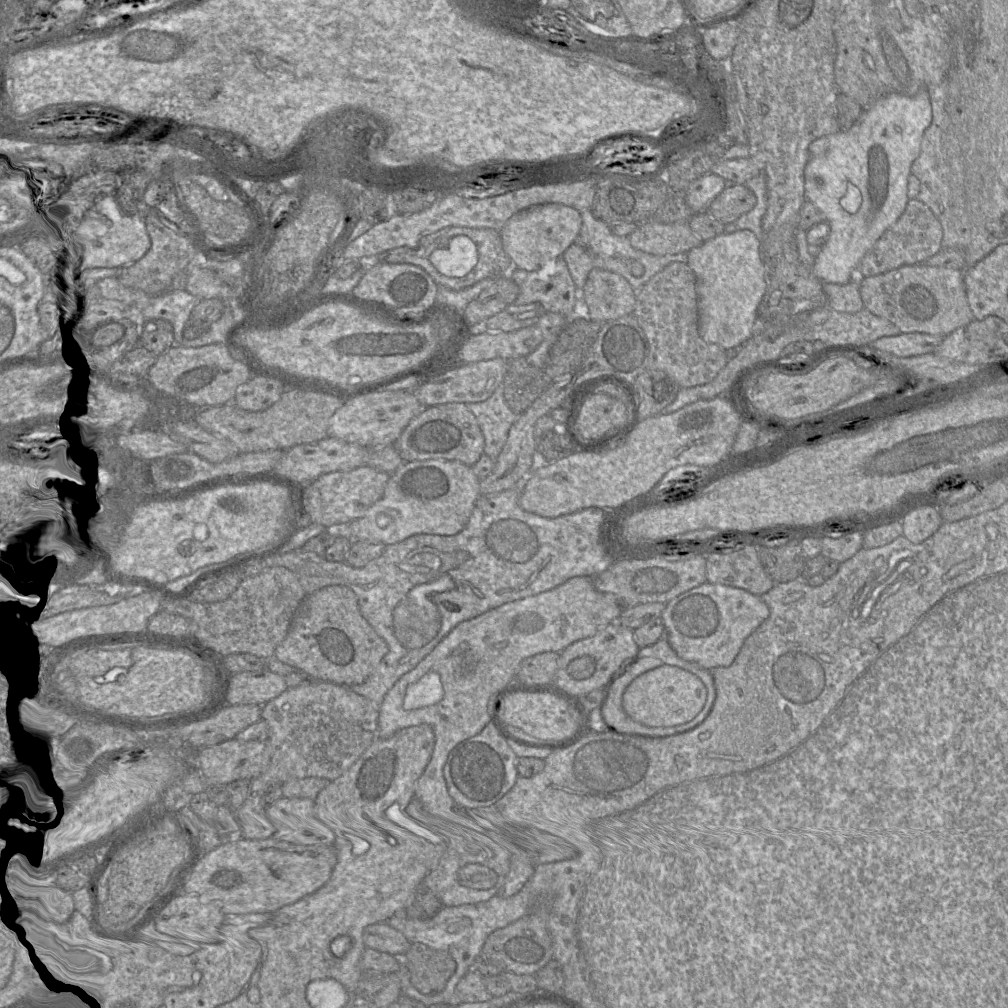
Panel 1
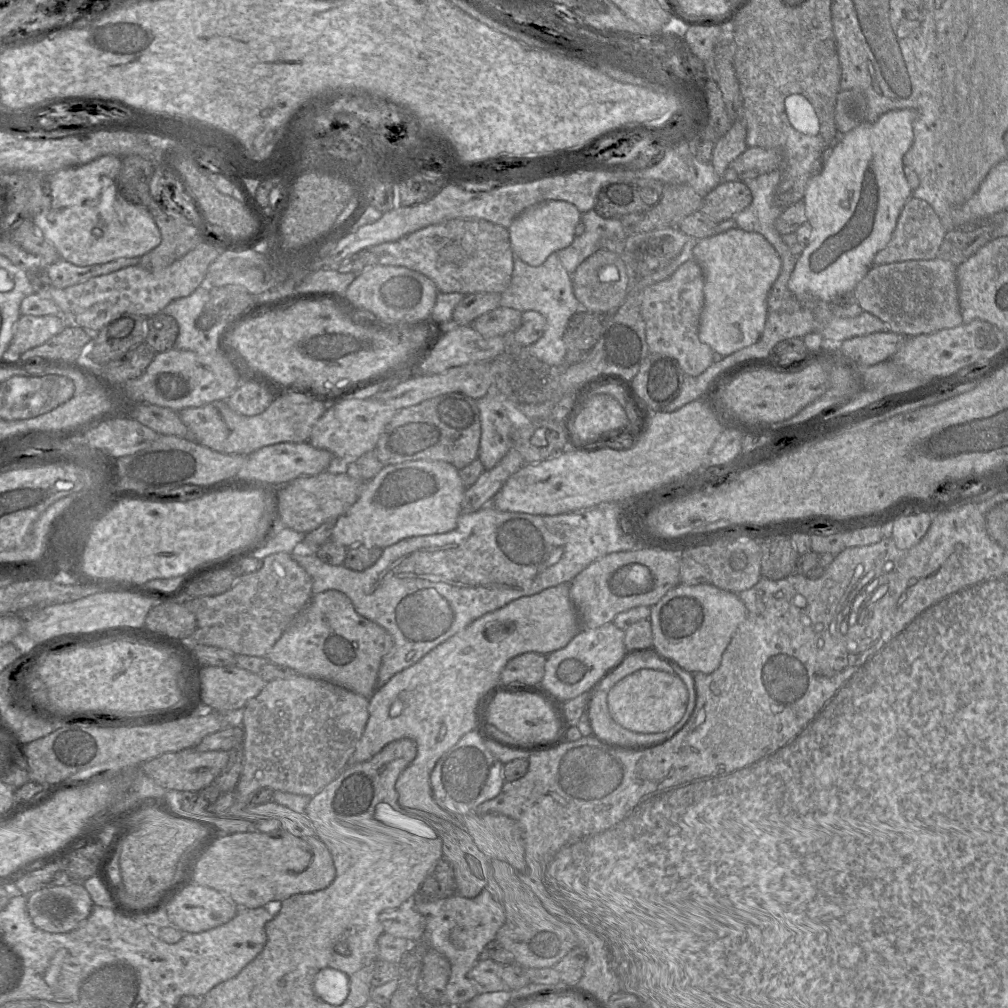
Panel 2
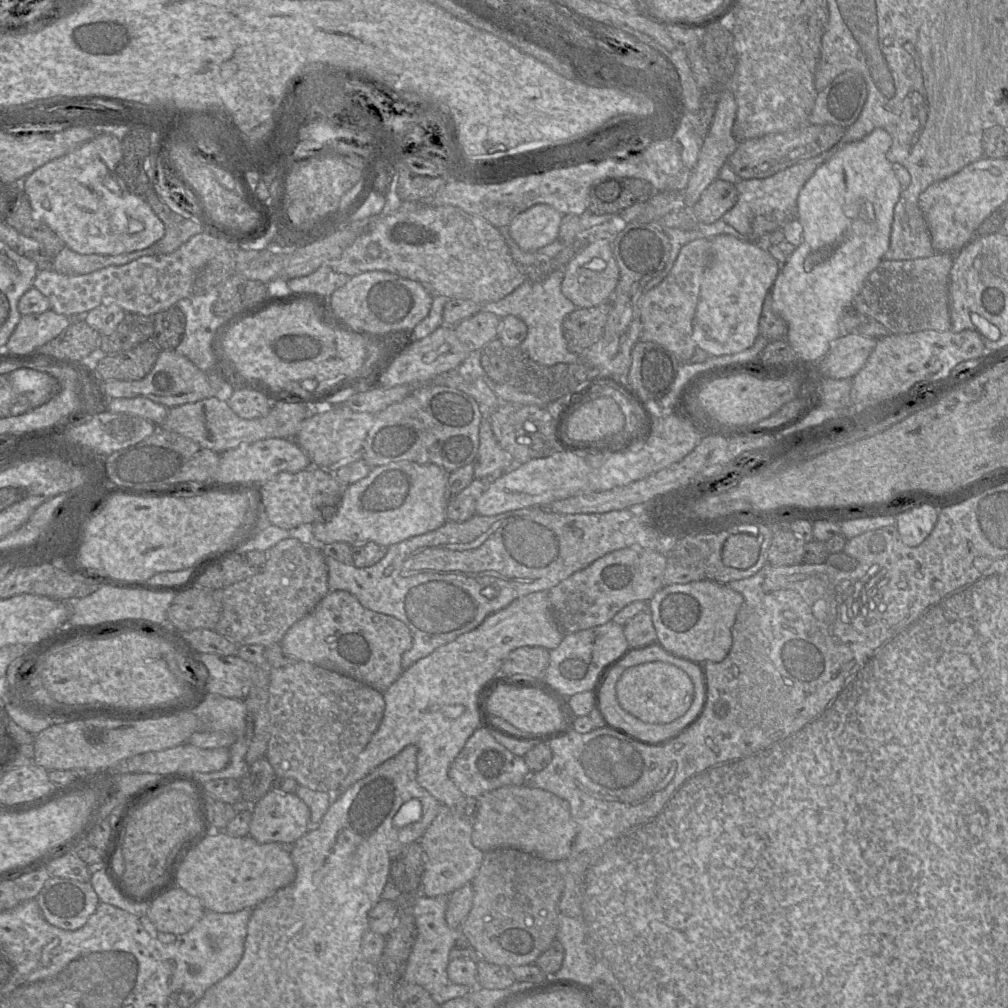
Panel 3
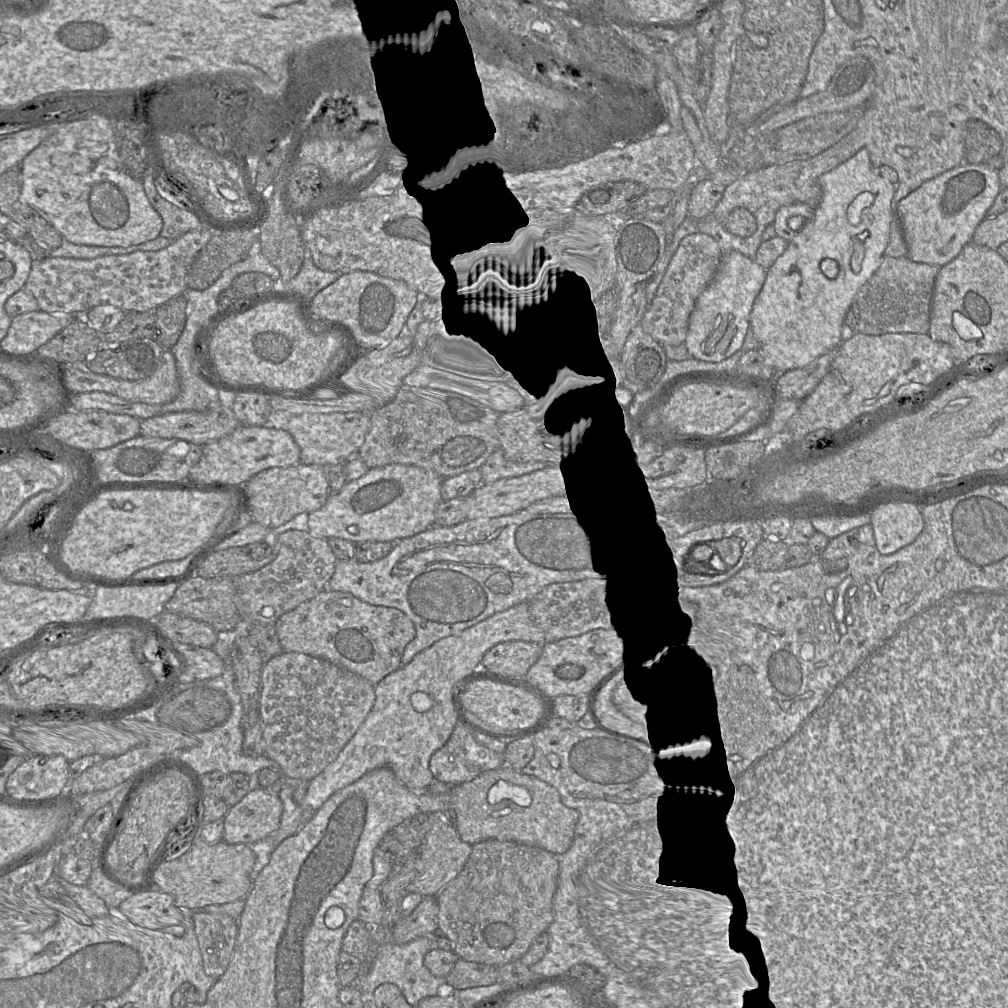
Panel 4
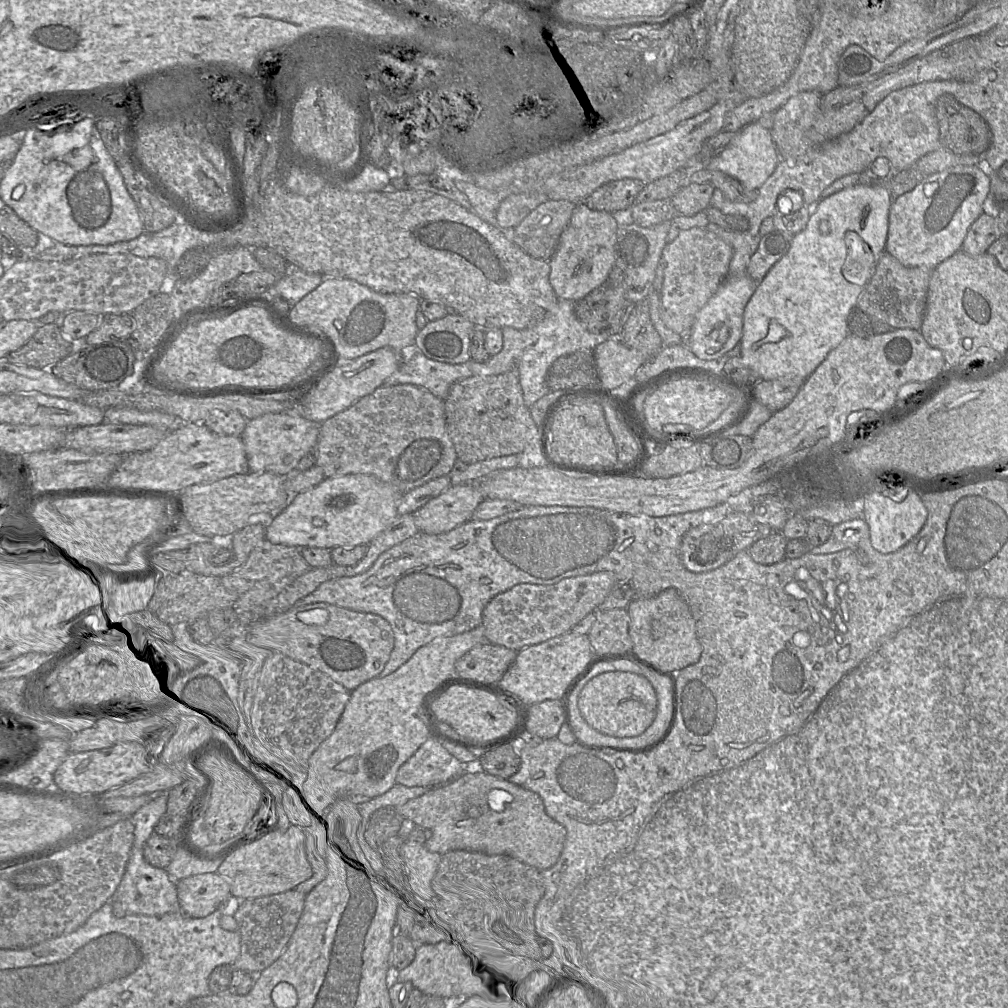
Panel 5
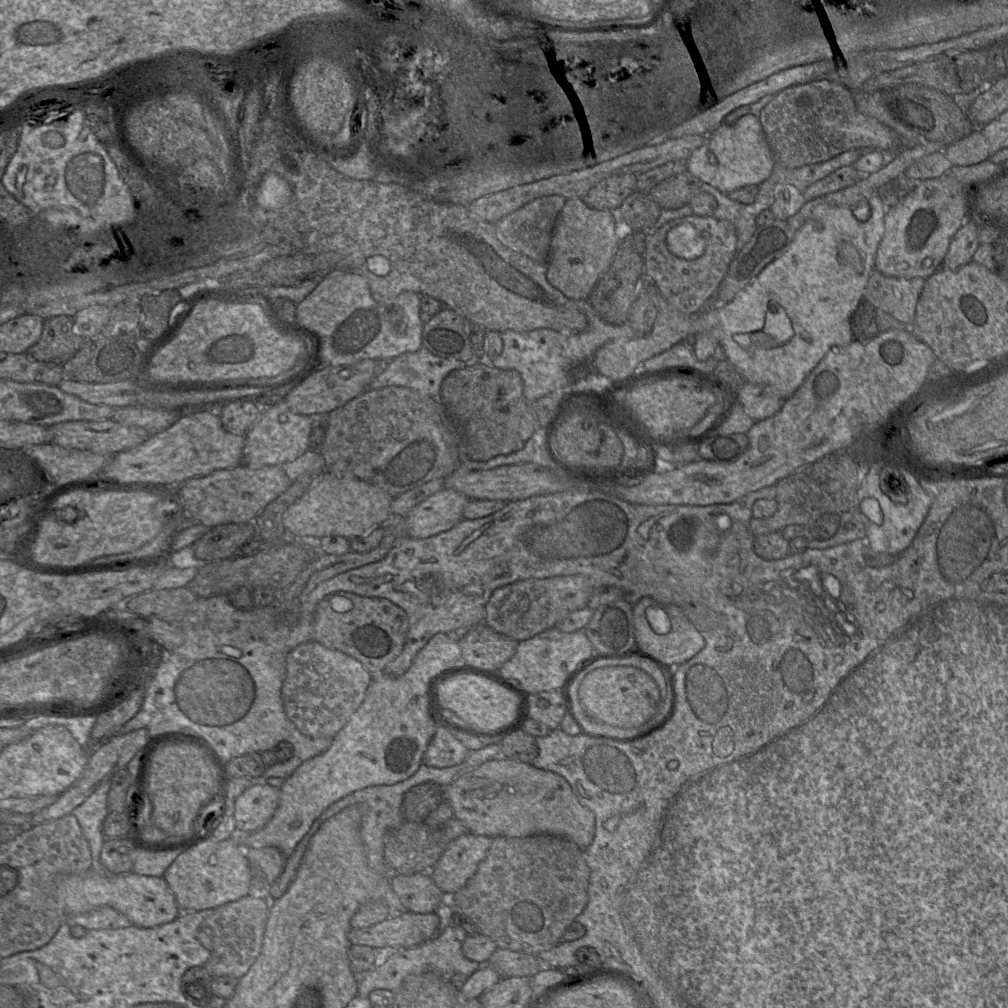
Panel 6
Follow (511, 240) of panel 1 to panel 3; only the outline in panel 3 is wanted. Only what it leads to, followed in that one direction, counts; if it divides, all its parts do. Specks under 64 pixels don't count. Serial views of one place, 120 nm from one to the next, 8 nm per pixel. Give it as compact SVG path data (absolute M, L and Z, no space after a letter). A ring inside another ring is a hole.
M537 204L516 216L507 227L508 235L528 252L558 239L563 214L546 204Z

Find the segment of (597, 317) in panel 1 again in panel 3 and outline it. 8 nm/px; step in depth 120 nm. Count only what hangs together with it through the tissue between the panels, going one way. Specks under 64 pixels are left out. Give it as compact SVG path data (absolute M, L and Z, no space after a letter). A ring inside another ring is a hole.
M602 238L583 245L564 267L563 295L577 308L591 308L610 301L619 281L619 267L613 254L613 239Z

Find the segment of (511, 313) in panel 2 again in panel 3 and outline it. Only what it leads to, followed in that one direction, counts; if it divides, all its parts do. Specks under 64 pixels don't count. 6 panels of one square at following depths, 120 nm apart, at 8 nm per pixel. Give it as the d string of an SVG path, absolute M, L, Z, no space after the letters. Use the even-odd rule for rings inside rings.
M479 312L453 327L459 340L474 352L497 338L500 321L501 318L493 313Z

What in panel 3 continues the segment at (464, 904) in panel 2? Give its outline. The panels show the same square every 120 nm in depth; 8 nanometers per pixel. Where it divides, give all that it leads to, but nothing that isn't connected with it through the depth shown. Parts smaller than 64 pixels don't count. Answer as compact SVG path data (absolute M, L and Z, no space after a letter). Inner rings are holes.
M419 895L411 906L414 915L417 936L403 970L402 983L417 982L423 985L433 996L434 1000L442 1005L454 998L471 996L481 988L479 985L463 985L454 983L448 973L450 954L461 937L459 928L451 928L446 922L446 909L449 896Z

